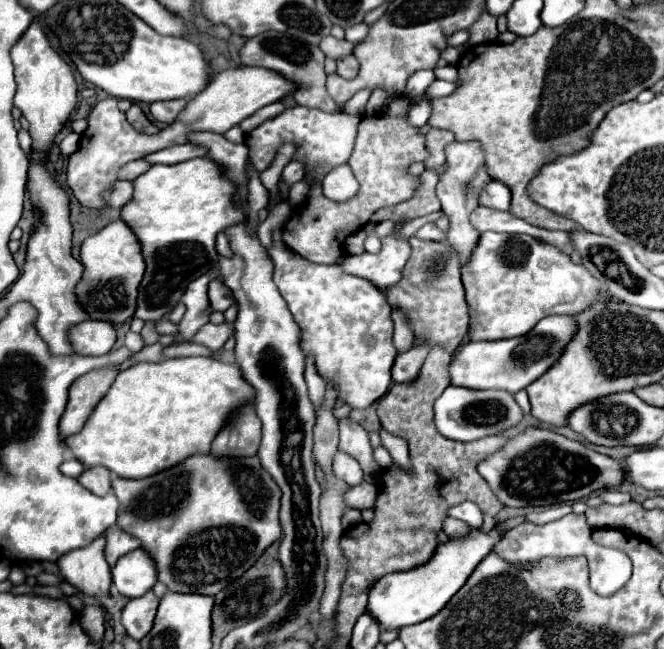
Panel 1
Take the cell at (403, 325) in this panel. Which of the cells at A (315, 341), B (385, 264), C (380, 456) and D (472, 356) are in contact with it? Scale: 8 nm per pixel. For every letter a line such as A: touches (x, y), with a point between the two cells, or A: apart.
A: touches (393, 331)
B: apart
C: apart
D: apart

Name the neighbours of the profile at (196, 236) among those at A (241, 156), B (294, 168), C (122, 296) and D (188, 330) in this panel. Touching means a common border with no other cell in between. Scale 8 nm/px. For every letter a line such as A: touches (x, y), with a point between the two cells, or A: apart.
A: touches (228, 178)
B: apart
C: touches (143, 258)
D: touches (192, 281)

